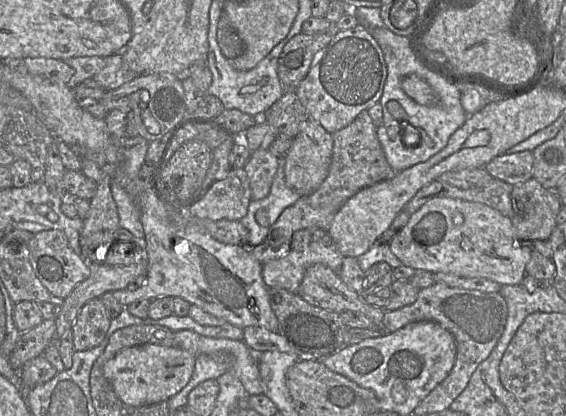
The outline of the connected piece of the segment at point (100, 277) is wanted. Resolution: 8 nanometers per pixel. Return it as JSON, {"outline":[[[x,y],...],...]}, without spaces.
{"outline":[[[144,258],[126,266],[90,263],[89,277],[78,284],[59,306],[52,342],[58,342],[66,331],[71,330],[79,311],[88,301],[107,292],[126,289],[132,281],[145,277],[146,272]]]}

